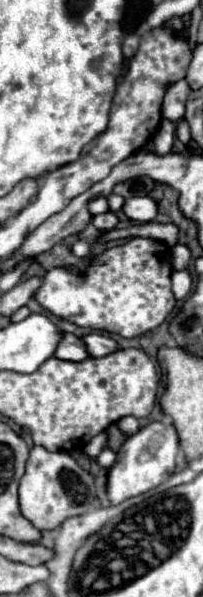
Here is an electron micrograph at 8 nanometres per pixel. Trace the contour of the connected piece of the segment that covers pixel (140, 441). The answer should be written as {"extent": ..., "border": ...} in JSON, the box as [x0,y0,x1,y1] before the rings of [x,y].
{"extent":[107,422,179,504],"border":[[[151,422],[143,426],[139,432],[129,436],[117,452],[115,464],[109,468],[107,478],[107,496],[111,504],[121,504],[127,498],[145,494],[157,488],[163,480],[167,480],[175,472],[175,456],[179,448],[177,430],[173,424]]]}

